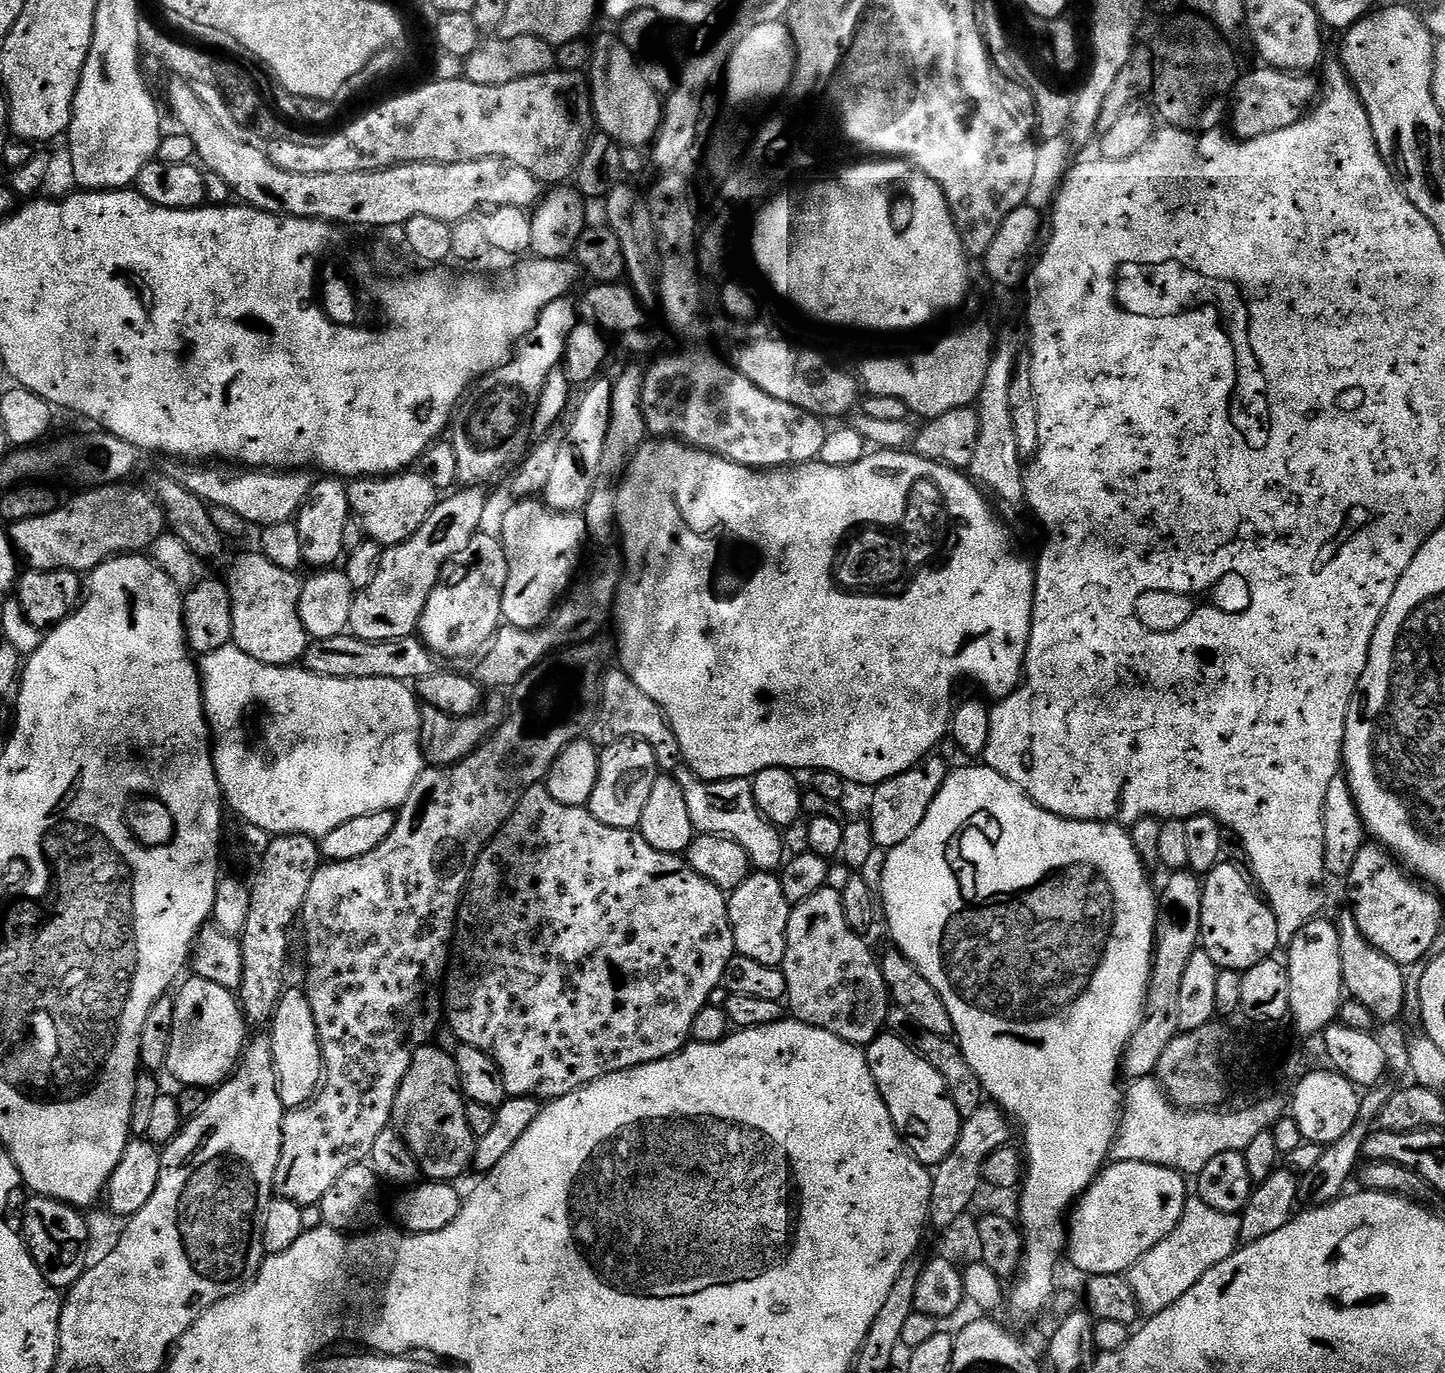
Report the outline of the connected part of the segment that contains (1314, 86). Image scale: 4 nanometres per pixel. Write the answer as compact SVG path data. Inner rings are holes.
M1259 66L1253 72L1239 77L1234 89L1234 104L1236 109L1232 112L1232 124L1236 127L1235 135L1241 140L1258 138L1262 134L1274 134L1274 130L1286 130L1286 126L1294 126L1303 116L1312 111L1318 100L1318 80L1315 75L1303 72L1285 72L1283 68L1270 68Z

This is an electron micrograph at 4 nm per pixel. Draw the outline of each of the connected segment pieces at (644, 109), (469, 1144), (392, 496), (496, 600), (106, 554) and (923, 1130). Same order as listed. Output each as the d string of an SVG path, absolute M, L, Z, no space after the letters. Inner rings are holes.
M613 42L609 48L595 53L590 64L590 91L592 94L592 110L595 123L603 135L615 138L624 146L648 146L653 143L662 123L662 100L651 79L636 65L637 57L619 42Z
M421 1046L412 1053L412 1068L402 1078L402 1086L398 1090L398 1094L394 1098L394 1106L392 1107L392 1118L394 1127L397 1132L403 1136L404 1140L410 1146L410 1150L414 1154L414 1158L420 1164L420 1171L429 1181L432 1182L456 1182L459 1181L459 1176L464 1171L469 1171L472 1168L472 1155L476 1153L477 1137L472 1135L470 1126L466 1122L466 1110L464 1105L466 1103L465 1097L460 1091L460 1079L458 1078L458 1070L456 1069L456 1057L451 1051L443 1052L440 1048L432 1048L433 1046Z
M405 470L391 478L361 478L351 481L347 485L347 490L349 513L359 522L365 537L371 543L379 544L381 549L398 546L406 542L406 538L418 534L418 530L422 530L422 522L430 518L438 503L438 490L434 482L430 482L430 478L426 478L419 470Z
M477 532L470 546L460 552L458 564L464 567L464 572L453 580L445 579L437 584L422 610L418 635L437 658L468 660L472 655L475 657L483 653L496 629L501 627L502 594L508 573L506 554L499 539L495 535L487 536L486 532Z
M132 482L107 484L101 488L90 488L81 491L81 496L73 498L69 504L61 503L52 512L38 518L26 518L7 529L8 538L21 561L28 563L29 569L38 572L70 570L87 574L97 568L104 560L111 560L117 554L140 554L151 549L153 540L166 530L164 511L152 499L151 492L143 487L135 488Z
M881 1034L867 1045L866 1051L870 1074L874 1074L874 1082L890 1110L890 1118L909 1152L922 1165L941 1164L946 1158L946 1154L950 1154L950 1150L954 1150L954 1142L958 1142L962 1123L962 1117L958 1114L958 1110L950 1098L942 1074L938 1074L938 1070L934 1070L934 1066L930 1066L930 1062L926 1062L926 1058L919 1056L900 1036Z

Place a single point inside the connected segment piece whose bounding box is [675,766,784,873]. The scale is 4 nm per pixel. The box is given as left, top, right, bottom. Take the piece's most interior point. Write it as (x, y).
(717, 807)

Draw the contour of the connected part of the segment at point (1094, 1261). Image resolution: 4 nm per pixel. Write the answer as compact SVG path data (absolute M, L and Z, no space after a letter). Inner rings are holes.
M1118 1160L1109 1163L1084 1191L1083 1196L1076 1201L1070 1213L1070 1219L1066 1224L1067 1259L1072 1259L1073 1266L1088 1276L1127 1274L1134 1266L1134 1262L1138 1262L1138 1258L1146 1254L1146 1250L1158 1246L1158 1242L1162 1242L1162 1238L1166 1238L1166 1234L1170 1234L1170 1230L1178 1226L1184 1213L1184 1205L1190 1199L1184 1180L1185 1177L1176 1169L1163 1168L1157 1164L1147 1164L1137 1160L1130 1162Z

